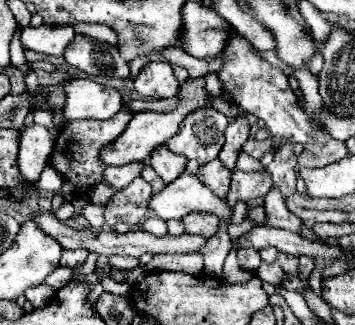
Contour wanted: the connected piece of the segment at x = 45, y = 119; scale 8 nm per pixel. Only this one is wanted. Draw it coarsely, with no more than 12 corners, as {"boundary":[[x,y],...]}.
{"boundary":[[36,109],[34,122],[48,127],[54,138],[59,130],[50,111]]}

